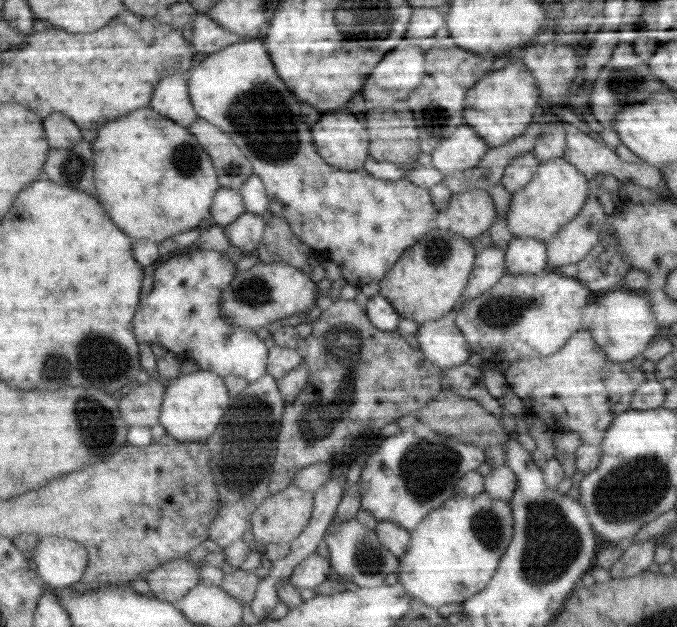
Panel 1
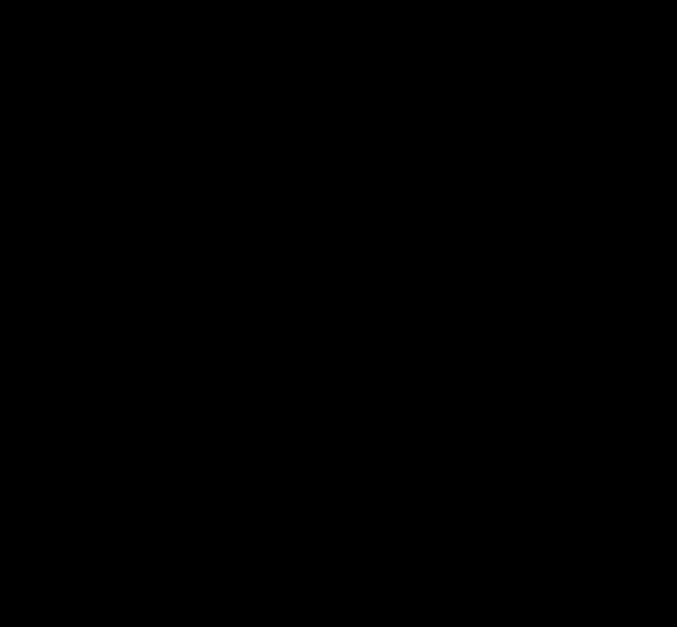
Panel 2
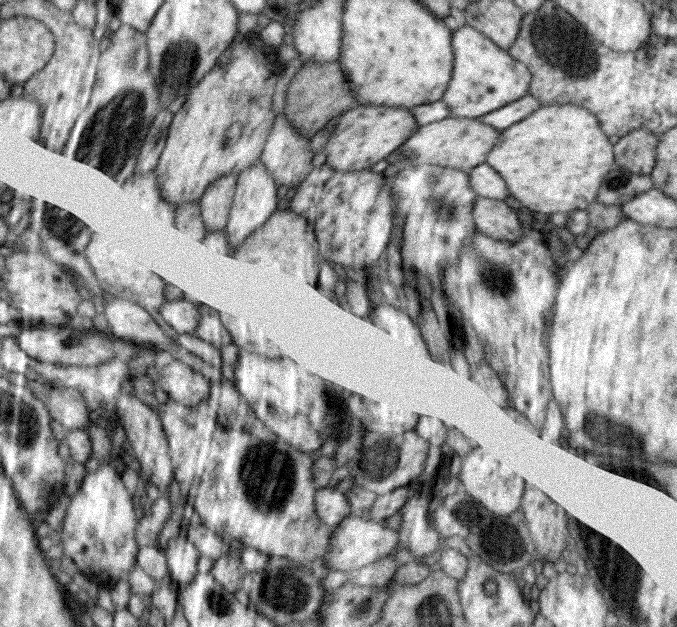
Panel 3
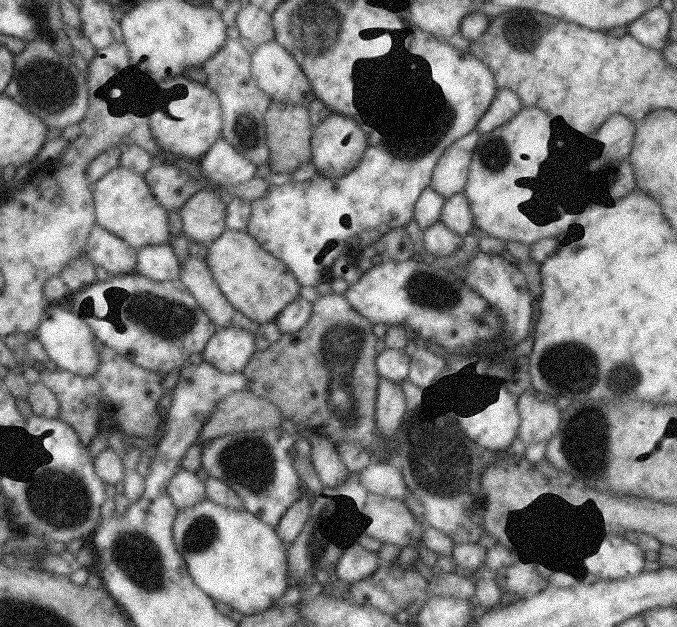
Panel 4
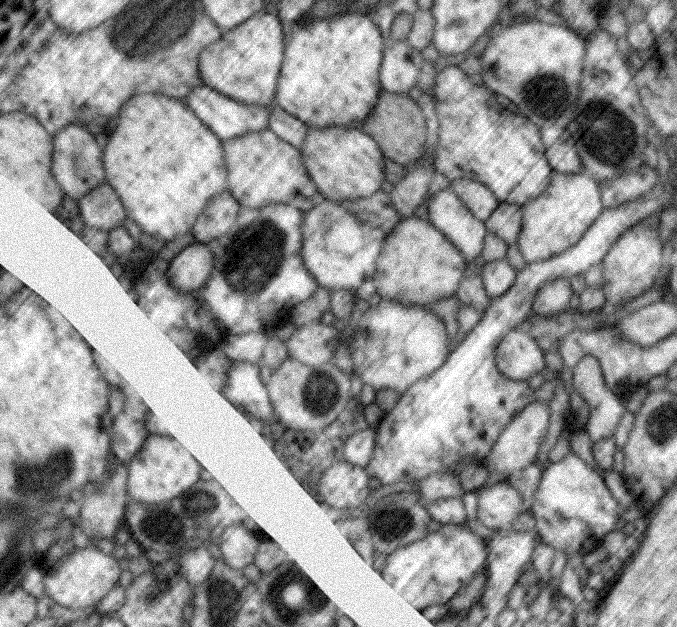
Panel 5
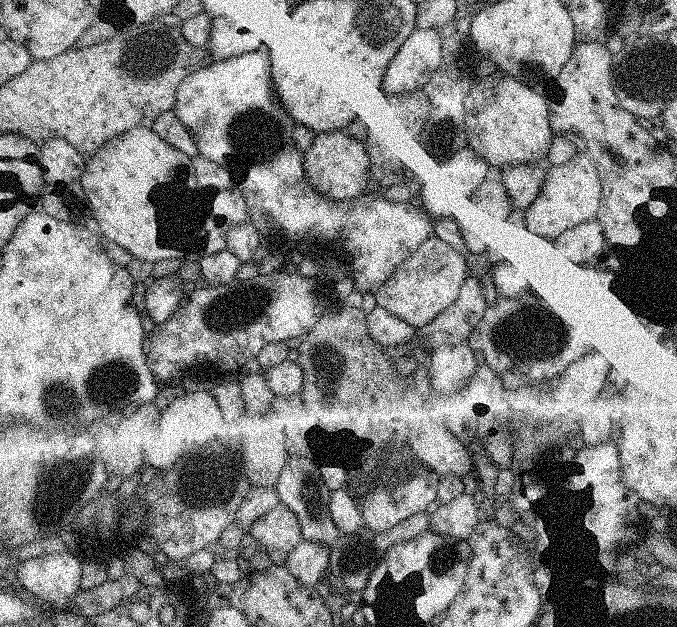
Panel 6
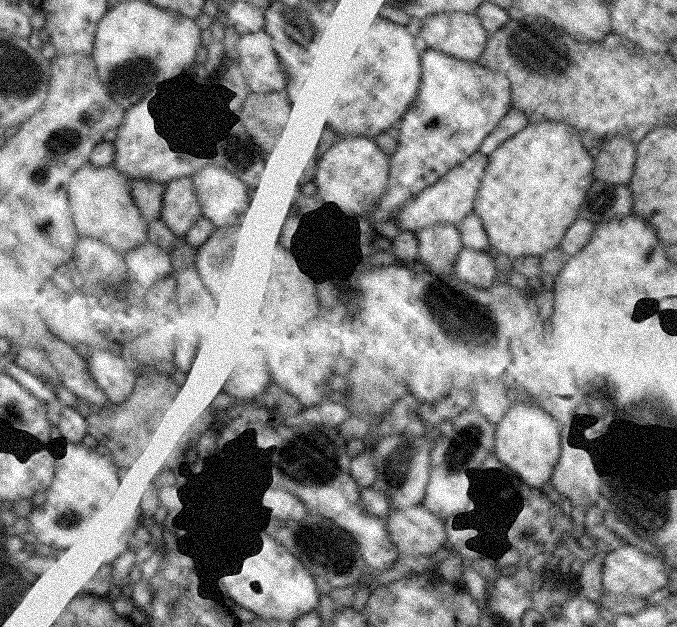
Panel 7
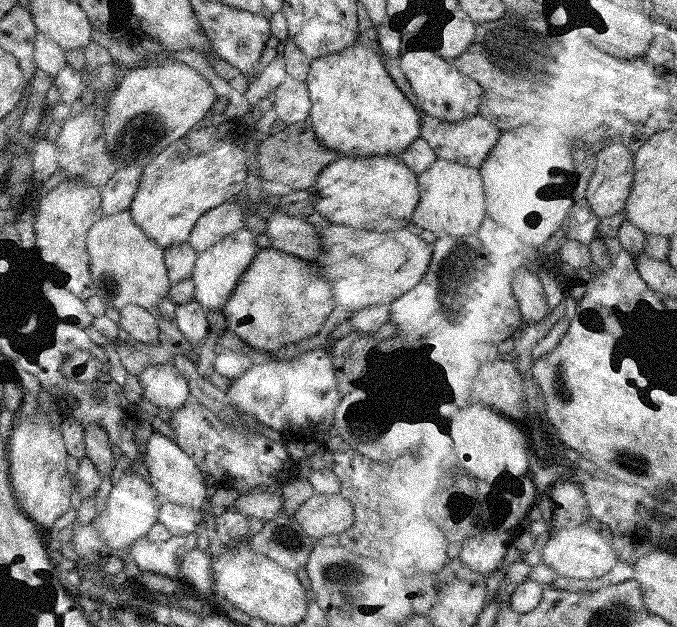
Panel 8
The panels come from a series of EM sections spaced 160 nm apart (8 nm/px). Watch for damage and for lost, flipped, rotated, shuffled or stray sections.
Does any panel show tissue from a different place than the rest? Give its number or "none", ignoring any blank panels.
none

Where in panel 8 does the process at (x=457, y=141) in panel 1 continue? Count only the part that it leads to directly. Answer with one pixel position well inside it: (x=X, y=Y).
(x=214, y=274)

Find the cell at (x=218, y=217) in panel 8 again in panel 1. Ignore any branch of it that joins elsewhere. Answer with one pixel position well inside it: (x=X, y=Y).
(x=471, y=213)

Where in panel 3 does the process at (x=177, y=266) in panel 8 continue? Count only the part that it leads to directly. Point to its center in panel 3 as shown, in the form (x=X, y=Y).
(x=189, y=226)

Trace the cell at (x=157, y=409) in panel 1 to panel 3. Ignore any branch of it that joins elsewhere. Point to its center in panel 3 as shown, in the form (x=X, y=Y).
(x=548, y=527)

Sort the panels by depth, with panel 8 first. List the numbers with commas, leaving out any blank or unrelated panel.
8, 5, 3, 7, 6, 4, 1

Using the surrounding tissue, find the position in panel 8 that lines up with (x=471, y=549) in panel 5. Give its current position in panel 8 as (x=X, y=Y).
(x=207, y=558)

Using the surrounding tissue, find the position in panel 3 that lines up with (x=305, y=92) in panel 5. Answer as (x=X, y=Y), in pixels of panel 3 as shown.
(x=424, y=85)

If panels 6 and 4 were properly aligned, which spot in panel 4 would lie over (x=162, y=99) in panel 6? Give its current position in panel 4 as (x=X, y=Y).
(x=509, y=81)

